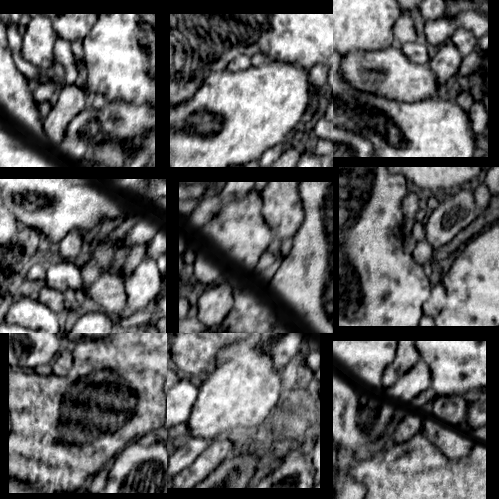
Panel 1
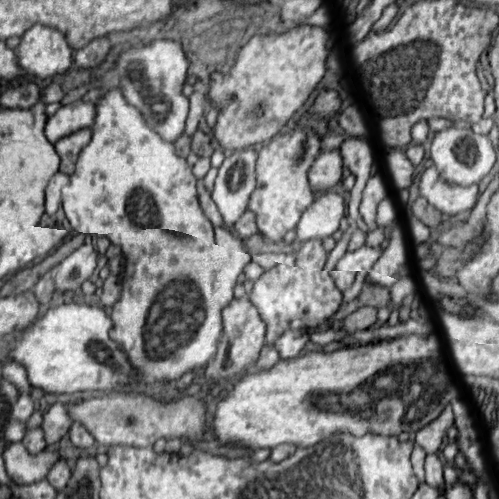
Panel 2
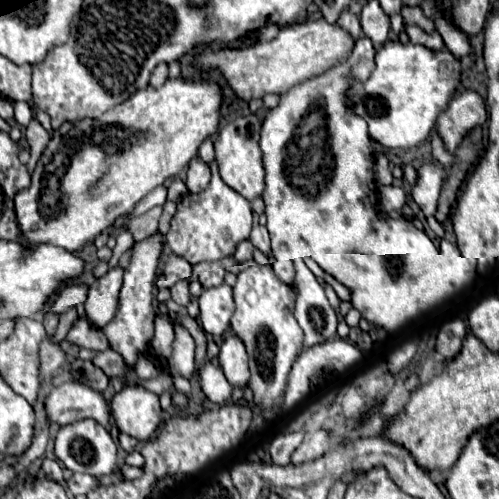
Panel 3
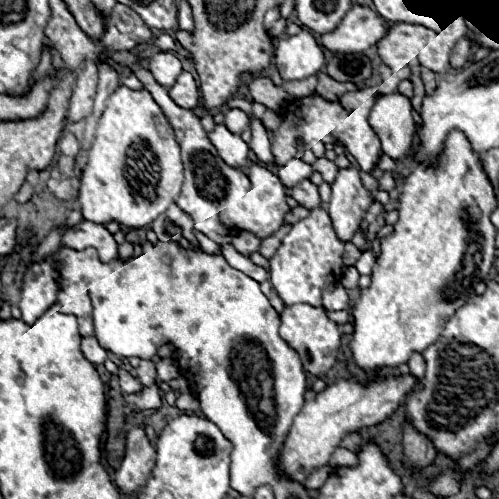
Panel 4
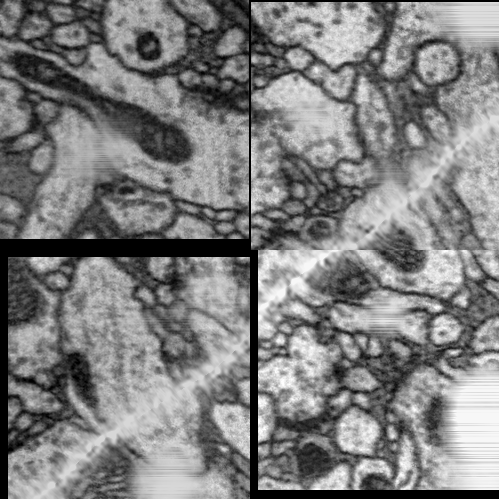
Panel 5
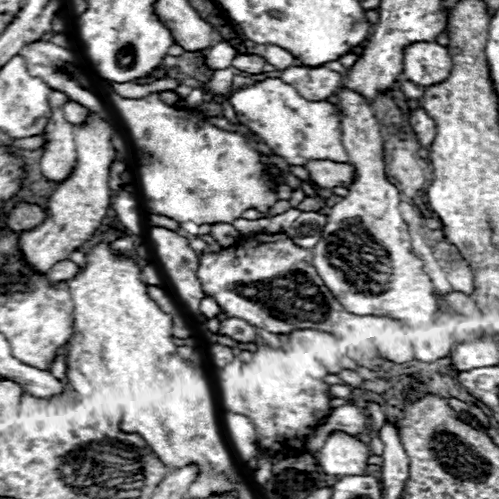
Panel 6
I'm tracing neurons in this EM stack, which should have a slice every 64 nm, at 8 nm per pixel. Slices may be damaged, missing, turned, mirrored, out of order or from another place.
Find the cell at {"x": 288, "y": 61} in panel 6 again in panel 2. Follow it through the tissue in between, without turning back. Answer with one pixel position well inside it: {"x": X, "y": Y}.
{"x": 53, "y": 201}

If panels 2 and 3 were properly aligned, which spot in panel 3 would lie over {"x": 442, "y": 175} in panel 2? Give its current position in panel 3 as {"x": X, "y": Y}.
{"x": 93, "y": 417}

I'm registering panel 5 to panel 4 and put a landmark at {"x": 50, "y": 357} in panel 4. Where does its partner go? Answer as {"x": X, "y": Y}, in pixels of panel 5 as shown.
{"x": 323, "y": 25}

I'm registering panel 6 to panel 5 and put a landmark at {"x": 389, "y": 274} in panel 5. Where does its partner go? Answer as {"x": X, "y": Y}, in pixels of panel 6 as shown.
{"x": 352, "y": 296}

